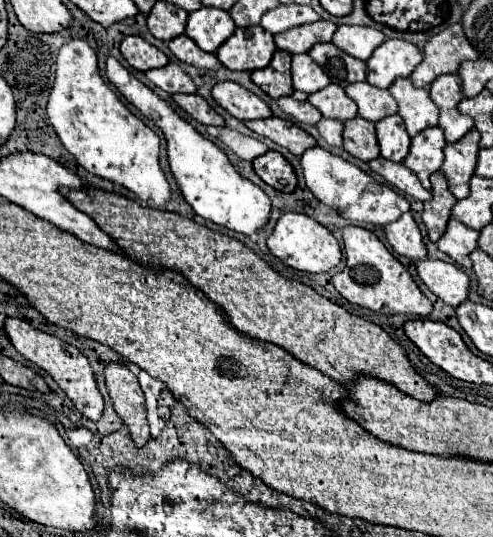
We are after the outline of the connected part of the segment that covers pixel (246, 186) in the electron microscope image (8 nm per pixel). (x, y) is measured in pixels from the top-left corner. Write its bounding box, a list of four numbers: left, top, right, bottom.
[106,55,270,235]

